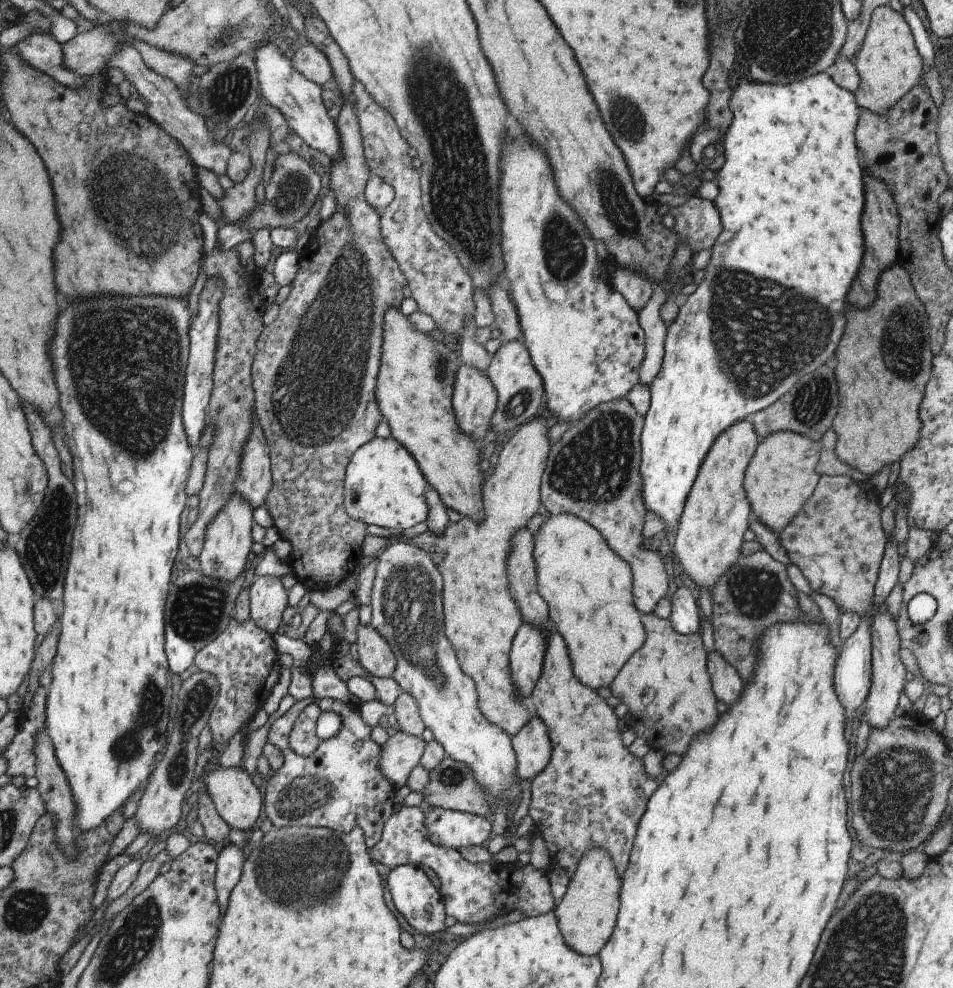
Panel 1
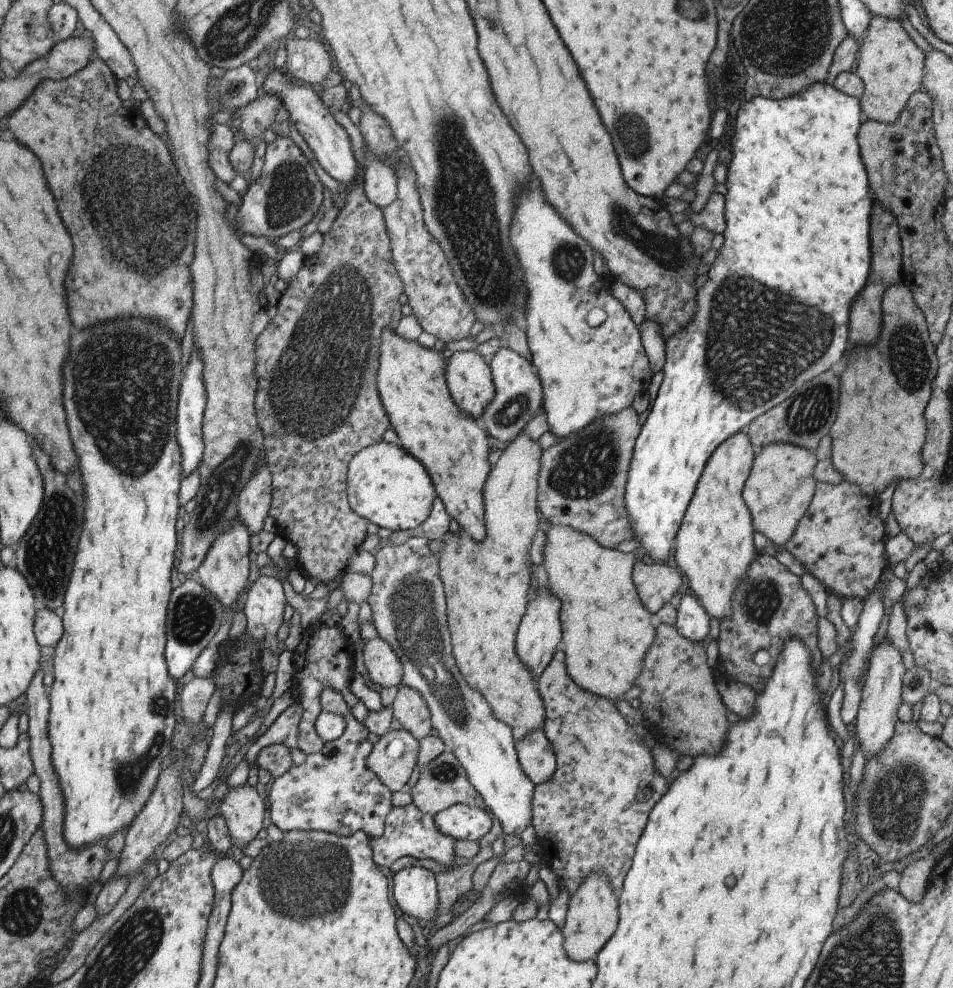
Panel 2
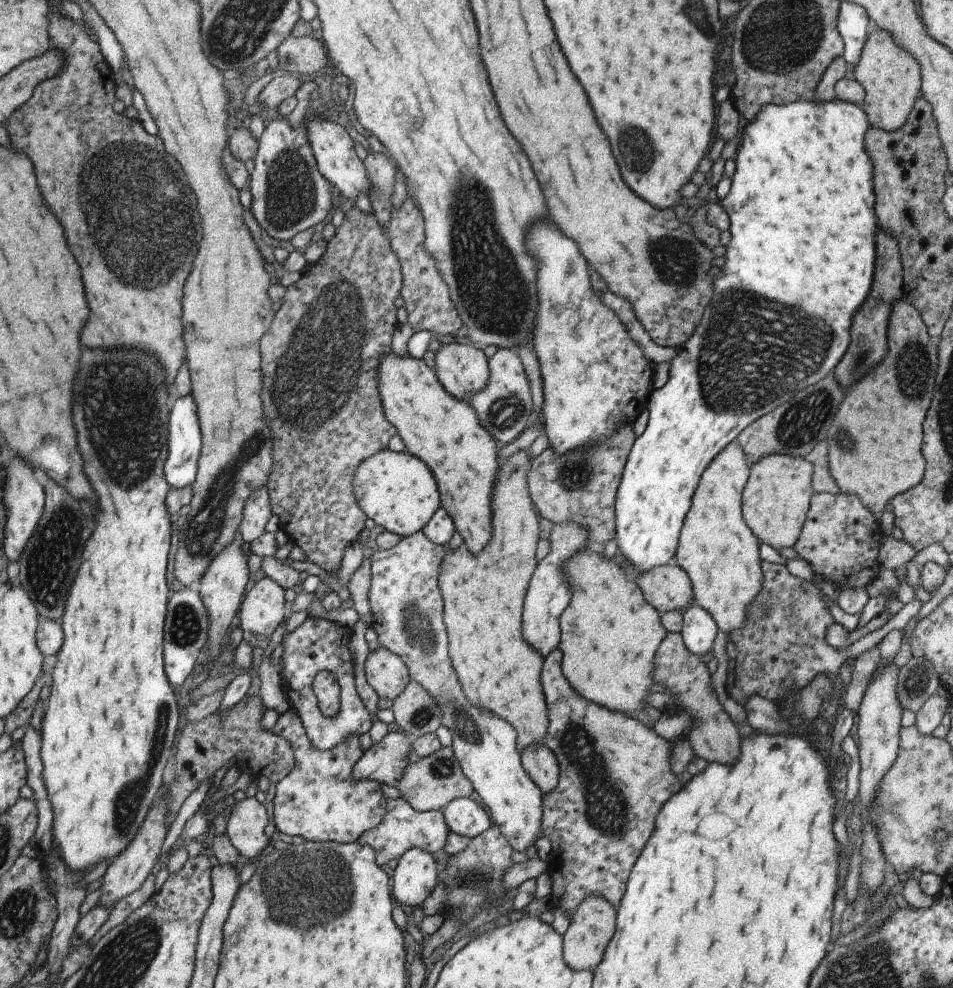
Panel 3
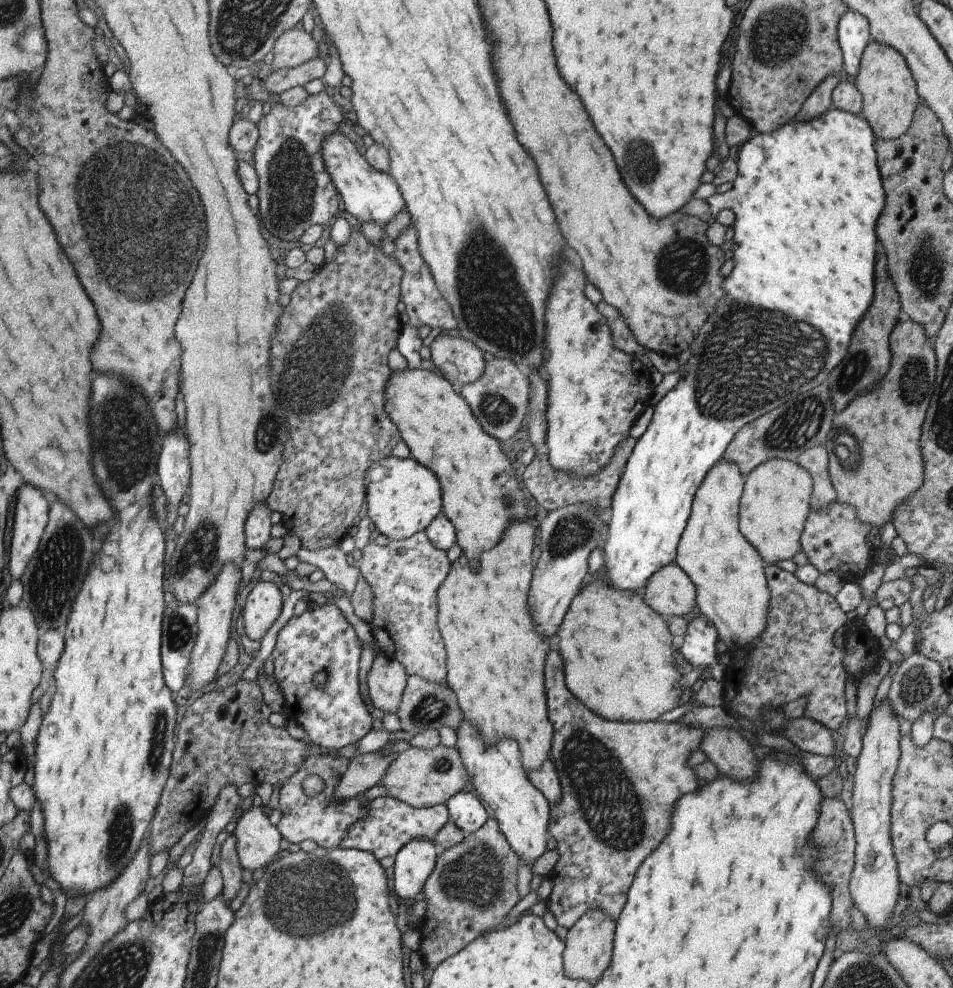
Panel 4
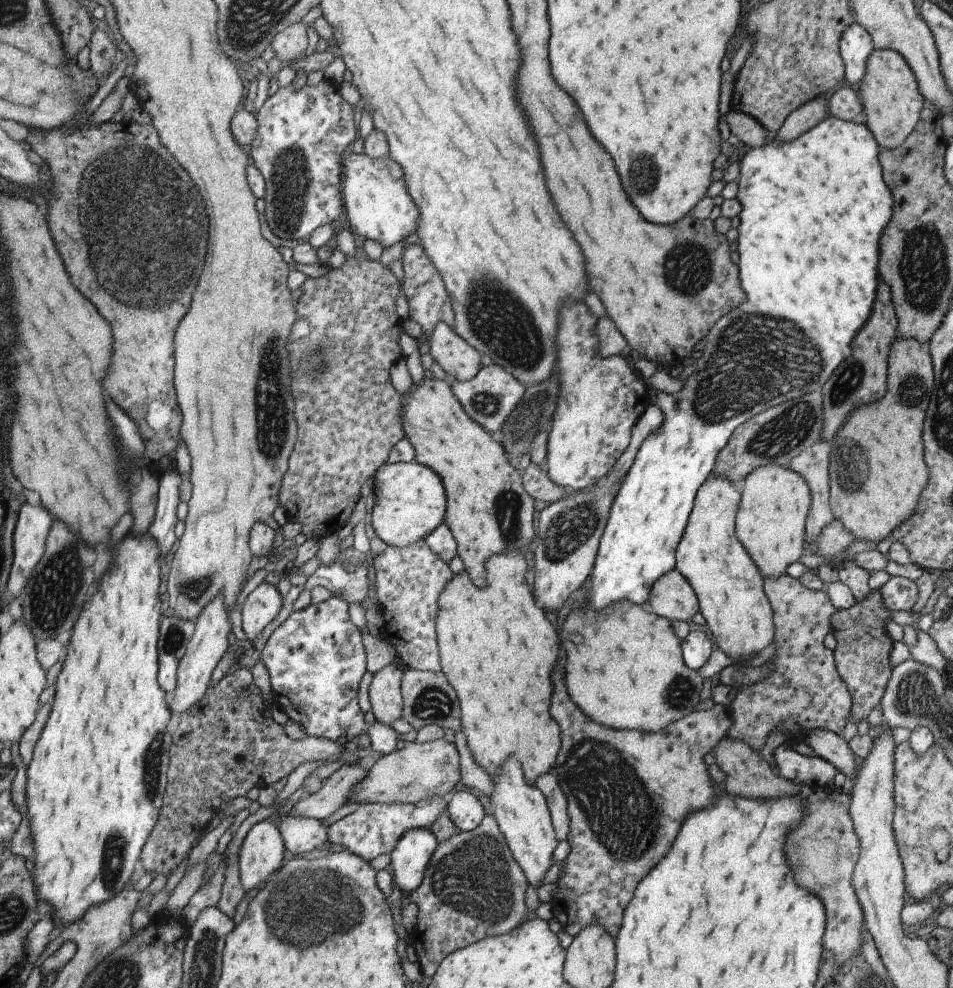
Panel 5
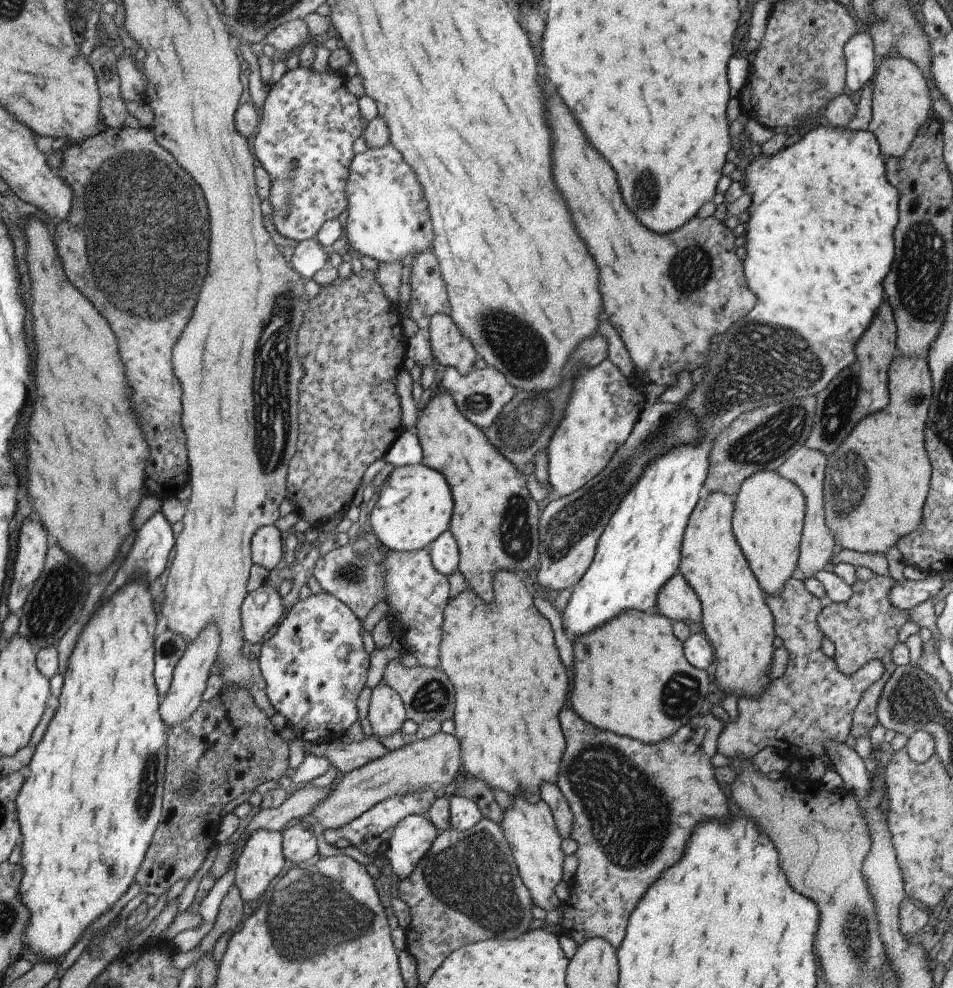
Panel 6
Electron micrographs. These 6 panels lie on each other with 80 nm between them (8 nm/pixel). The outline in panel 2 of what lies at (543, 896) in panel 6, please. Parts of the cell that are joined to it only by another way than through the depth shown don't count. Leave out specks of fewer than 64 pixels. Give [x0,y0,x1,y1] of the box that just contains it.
[370,537,534,835]

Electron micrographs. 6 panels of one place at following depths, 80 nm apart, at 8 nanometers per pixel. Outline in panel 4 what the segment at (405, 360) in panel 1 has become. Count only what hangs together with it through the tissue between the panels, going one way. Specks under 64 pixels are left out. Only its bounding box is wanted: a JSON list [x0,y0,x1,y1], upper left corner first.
[383,364,527,571]

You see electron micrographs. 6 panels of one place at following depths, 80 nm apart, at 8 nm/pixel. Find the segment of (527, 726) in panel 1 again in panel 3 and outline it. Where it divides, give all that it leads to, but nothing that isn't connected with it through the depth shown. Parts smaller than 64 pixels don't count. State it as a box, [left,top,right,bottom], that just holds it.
[520,746,559,793]

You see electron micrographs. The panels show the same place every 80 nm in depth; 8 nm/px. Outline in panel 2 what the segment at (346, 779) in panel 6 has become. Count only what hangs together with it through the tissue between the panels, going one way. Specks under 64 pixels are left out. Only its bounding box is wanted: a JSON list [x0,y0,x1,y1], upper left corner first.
[408,750,477,815]

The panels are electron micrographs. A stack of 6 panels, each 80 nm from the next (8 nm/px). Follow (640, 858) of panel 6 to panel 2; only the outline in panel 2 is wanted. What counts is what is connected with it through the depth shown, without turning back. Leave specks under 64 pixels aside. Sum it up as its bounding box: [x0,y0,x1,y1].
[529,650,667,896]

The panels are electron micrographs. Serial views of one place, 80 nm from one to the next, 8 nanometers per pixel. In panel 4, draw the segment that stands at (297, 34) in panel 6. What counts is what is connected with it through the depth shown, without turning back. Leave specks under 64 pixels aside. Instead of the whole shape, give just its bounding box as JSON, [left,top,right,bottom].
[269,27,323,74]

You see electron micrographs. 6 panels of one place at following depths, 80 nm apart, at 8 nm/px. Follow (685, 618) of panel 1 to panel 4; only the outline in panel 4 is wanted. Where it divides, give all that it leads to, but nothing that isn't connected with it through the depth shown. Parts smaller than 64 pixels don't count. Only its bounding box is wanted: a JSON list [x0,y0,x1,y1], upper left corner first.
[678,613,717,667]

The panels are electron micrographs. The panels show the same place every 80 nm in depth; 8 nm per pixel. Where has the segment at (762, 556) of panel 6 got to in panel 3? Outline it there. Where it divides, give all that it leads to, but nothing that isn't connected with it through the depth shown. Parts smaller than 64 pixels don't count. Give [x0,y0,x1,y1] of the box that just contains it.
[741,453,812,548]

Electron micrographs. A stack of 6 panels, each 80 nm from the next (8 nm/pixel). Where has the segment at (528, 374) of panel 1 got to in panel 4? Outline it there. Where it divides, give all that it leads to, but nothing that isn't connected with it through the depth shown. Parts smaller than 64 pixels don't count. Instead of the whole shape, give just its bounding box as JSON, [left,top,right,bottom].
[456,357,530,442]

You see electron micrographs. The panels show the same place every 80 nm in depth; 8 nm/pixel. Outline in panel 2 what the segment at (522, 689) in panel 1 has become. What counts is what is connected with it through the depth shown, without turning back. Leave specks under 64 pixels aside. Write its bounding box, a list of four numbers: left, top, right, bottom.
[515,585,561,680]

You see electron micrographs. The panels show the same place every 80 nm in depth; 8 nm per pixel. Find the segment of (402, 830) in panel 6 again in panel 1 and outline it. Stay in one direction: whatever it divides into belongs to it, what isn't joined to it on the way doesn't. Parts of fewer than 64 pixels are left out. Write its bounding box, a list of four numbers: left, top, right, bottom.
[385,864,445,938]

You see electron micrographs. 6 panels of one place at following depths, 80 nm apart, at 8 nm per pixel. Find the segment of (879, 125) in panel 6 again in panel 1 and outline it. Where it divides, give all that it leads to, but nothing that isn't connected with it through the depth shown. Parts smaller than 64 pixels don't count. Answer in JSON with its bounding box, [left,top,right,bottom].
[851,5,921,113]

